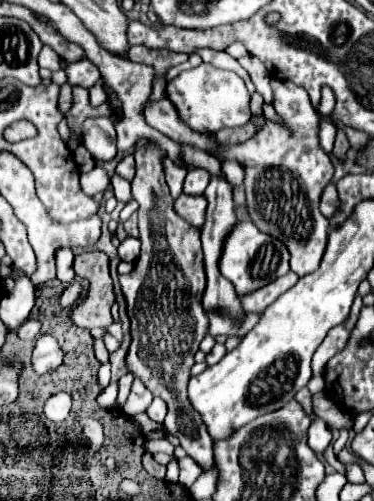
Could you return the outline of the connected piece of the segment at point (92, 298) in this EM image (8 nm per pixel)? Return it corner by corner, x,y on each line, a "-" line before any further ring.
99,250
75,256
75,274
89,280
87,298
71,310
71,320
79,328
107,328
111,320
111,304
115,302
113,282
109,276
109,258

